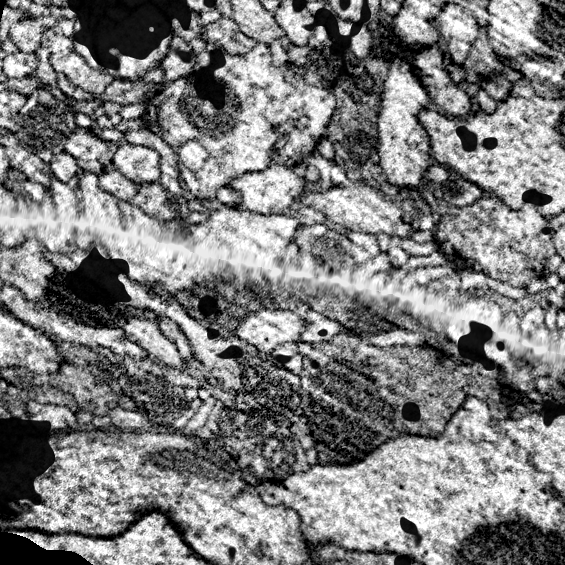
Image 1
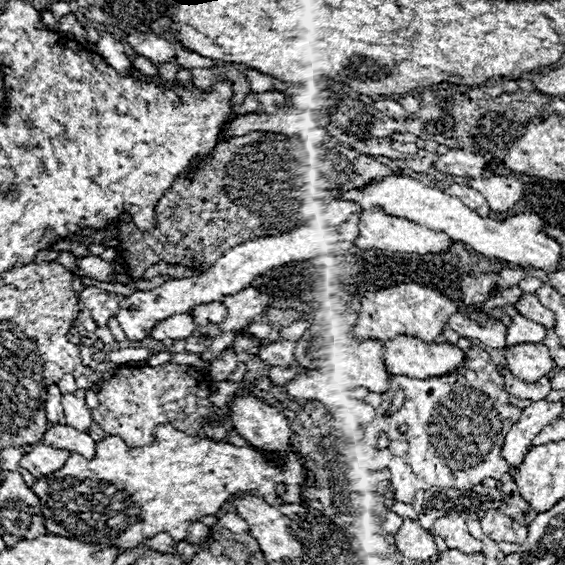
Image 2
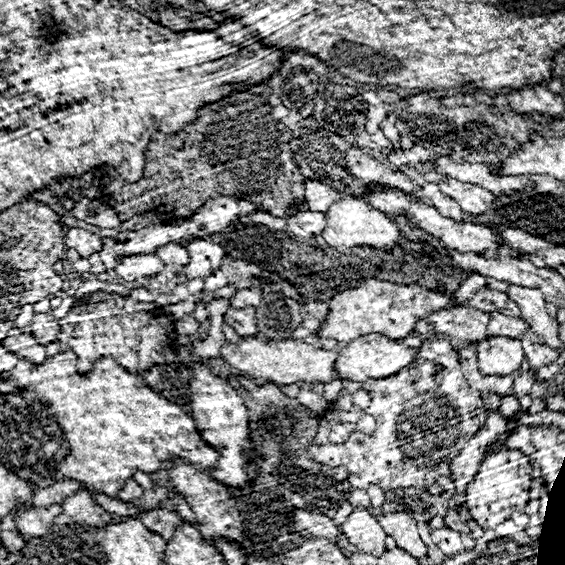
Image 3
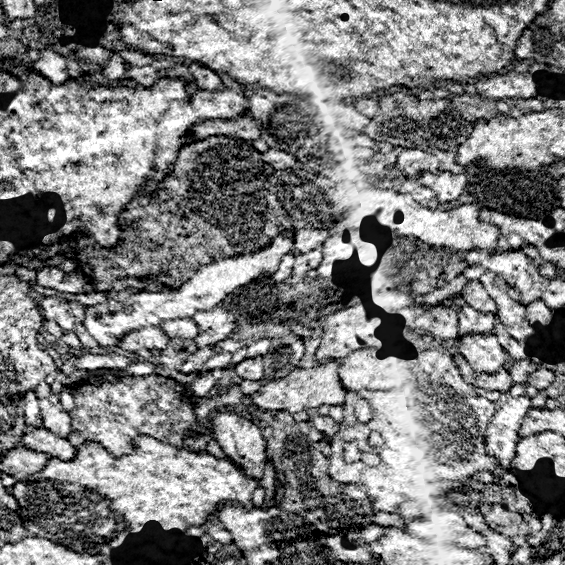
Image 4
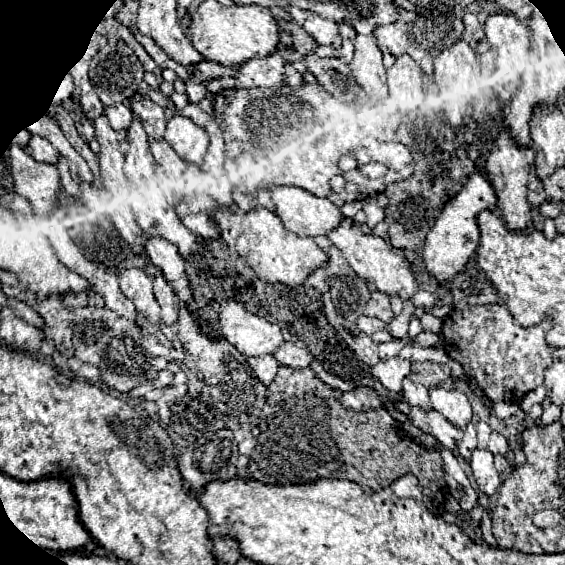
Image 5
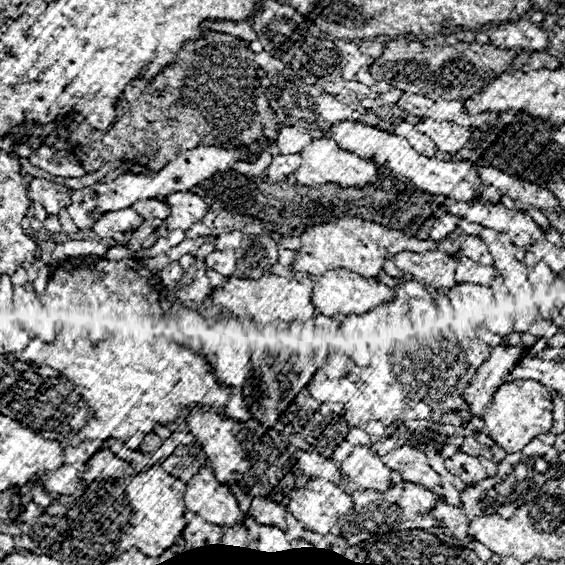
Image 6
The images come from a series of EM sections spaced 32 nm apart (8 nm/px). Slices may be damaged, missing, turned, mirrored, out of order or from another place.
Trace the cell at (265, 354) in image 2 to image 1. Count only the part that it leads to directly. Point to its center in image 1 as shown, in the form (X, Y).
(364, 245)

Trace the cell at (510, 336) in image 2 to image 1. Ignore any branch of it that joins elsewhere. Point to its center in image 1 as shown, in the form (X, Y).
(120, 186)

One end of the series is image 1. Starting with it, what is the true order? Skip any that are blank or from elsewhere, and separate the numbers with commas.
1, 5, 3, 6, 4, 2

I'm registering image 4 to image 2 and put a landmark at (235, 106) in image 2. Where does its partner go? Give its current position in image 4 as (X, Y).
(188, 107)

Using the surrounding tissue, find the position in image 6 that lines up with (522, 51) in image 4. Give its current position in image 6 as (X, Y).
(537, 0)

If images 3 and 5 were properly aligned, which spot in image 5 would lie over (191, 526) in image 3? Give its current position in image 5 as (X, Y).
(536, 166)

